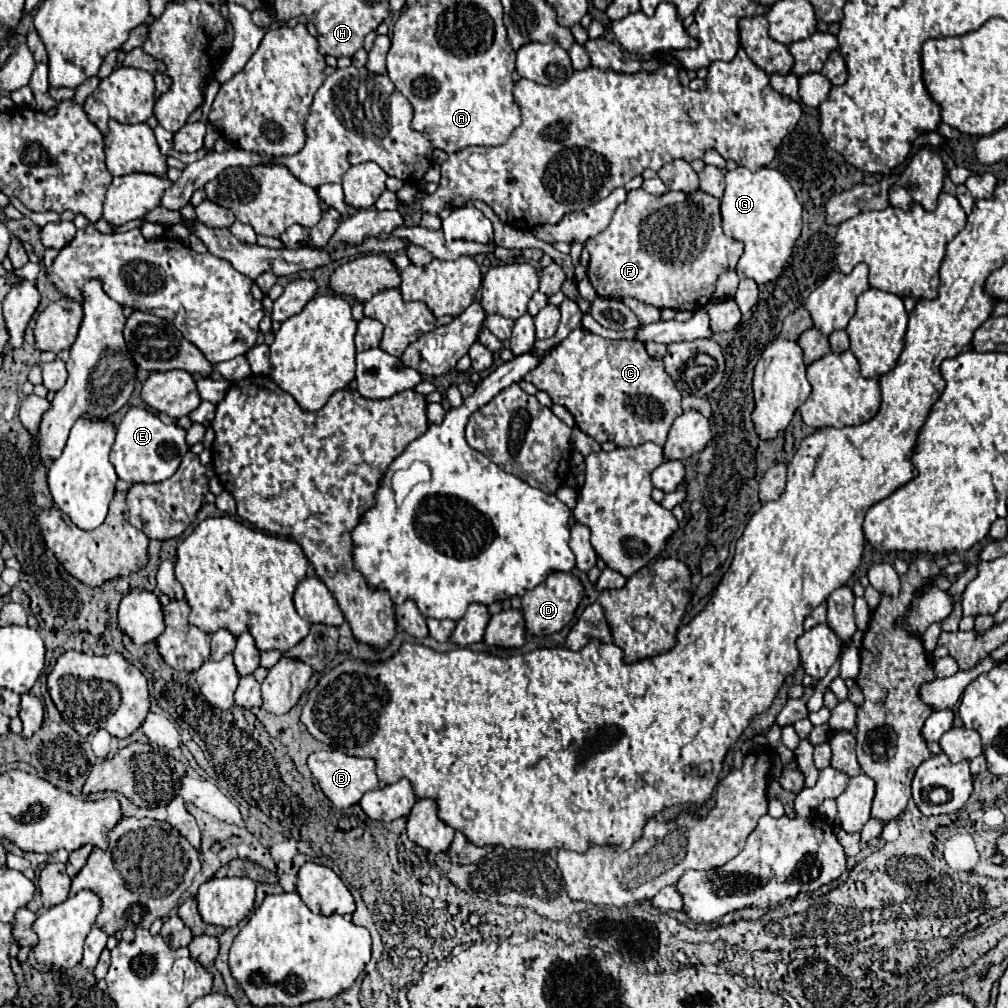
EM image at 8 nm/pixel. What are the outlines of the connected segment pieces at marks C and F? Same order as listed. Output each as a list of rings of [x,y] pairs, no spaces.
[[[582,327],[574,329],[560,345],[548,351],[540,363],[524,375],[524,381],[534,383],[540,391],[548,393],[556,405],[566,407],[574,415],[576,425],[600,445],[606,441],[614,441],[618,447],[636,447],[646,441],[664,445],[674,419],[682,415],[680,391],[676,389],[672,377],[664,371],[662,359],[650,357],[644,343],[610,341]]]
[[[636,189],[636,191],[630,191],[628,197],[626,197],[626,201],[616,209],[616,213],[614,213],[610,225],[608,225],[602,233],[598,233],[596,237],[592,237],[592,239],[586,241],[586,249],[588,249],[588,253],[590,253],[588,279],[590,279],[590,283],[594,285],[594,289],[596,289],[596,293],[598,293],[600,297],[608,297],[608,299],[610,299],[610,297],[634,297],[634,299],[638,299],[638,301],[642,301],[642,303],[646,303],[646,305],[658,307],[658,309],[670,307],[670,309],[674,309],[674,311],[696,311],[696,309],[702,309],[702,307],[710,301],[710,295],[712,295],[712,291],[714,291],[714,285],[716,285],[718,275],[720,275],[724,269],[730,269],[730,267],[734,267],[734,265],[738,263],[744,245],[742,245],[740,241],[732,241],[730,237],[724,235],[722,225],[720,225],[720,201],[718,201],[716,197],[712,197],[712,195],[708,195],[708,193],[700,191],[700,189],[694,191],[694,193],[666,191],[666,193],[660,195],[660,197],[654,197],[654,195],[646,193],[644,189]]]

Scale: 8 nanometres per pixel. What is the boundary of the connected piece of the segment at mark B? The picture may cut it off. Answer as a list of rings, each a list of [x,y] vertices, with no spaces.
[[[316,751],[308,757],[308,767],[312,775],[318,779],[320,789],[324,795],[332,801],[334,807],[346,809],[350,805],[356,805],[366,791],[372,791],[378,787],[378,777],[376,777],[376,763],[372,759],[360,759],[360,757],[350,757],[340,751]]]

